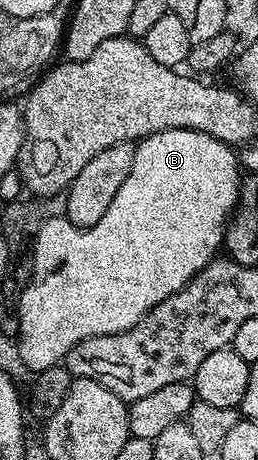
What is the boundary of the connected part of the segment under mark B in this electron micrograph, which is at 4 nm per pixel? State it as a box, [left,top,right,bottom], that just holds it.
[16,129,239,373]

